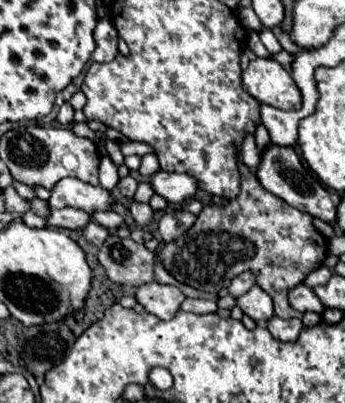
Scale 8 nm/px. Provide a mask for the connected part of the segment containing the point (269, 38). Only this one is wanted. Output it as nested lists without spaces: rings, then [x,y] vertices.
[[[263,28],[263,30],[259,32],[259,38],[261,38],[261,42],[265,44],[265,48],[267,48],[271,54],[277,54],[277,52],[281,50],[281,44],[279,44],[277,36],[275,36],[269,28]]]

